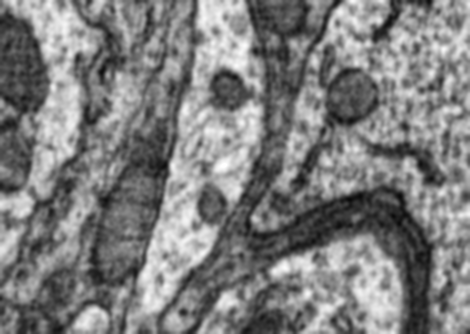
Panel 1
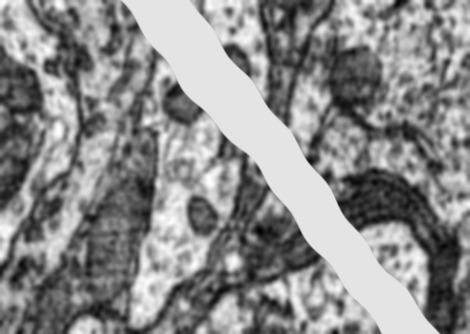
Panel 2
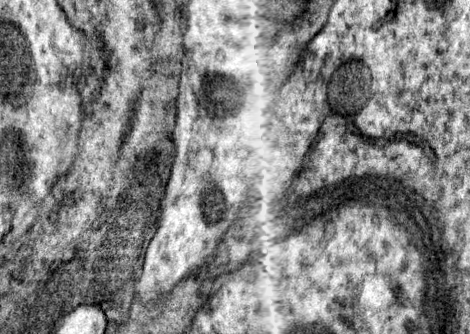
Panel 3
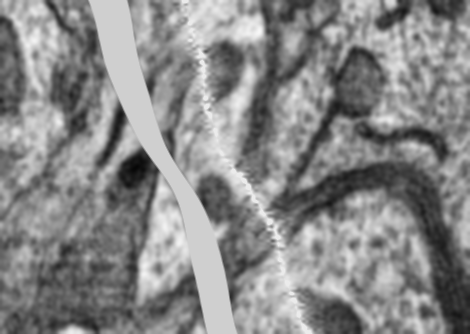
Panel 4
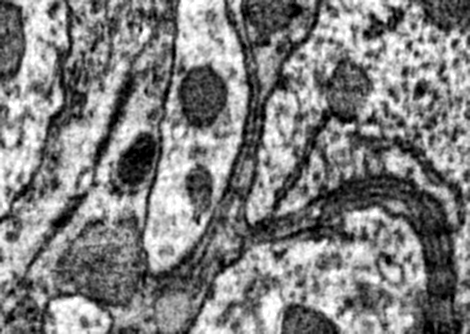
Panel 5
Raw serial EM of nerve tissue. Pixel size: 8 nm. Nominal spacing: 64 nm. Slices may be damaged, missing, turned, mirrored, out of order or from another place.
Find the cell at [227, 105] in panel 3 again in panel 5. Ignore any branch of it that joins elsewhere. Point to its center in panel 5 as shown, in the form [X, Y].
[210, 87]

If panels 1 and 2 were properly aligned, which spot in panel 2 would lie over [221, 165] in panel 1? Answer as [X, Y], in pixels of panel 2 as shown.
[209, 182]

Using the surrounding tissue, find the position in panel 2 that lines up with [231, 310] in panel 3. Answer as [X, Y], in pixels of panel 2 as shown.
[229, 321]

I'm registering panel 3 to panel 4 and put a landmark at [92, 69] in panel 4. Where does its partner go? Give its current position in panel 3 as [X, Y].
[100, 64]

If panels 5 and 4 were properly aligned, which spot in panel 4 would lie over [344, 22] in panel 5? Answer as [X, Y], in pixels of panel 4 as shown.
[358, 8]

